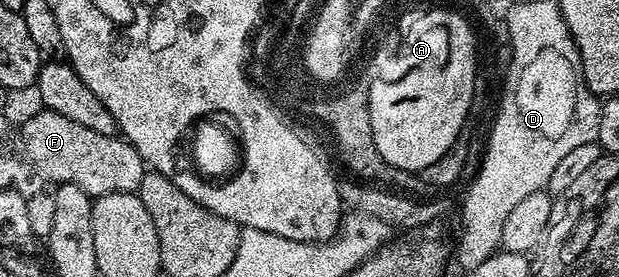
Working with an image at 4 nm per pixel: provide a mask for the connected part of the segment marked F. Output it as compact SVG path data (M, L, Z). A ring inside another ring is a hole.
M51 109L38 112L23 125L26 156L33 162L38 176L48 182L55 181L51 183L81 187L81 191L88 193L92 199L138 190L145 166L139 152L122 136L110 137L89 131L89 127L81 127L81 123L73 123L73 119L65 119L65 115L57 115Z

